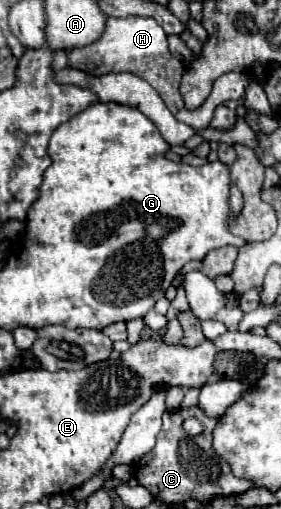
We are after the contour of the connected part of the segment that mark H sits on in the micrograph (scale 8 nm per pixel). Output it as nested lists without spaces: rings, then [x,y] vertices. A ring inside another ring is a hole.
[[[108,17],[106,31],[100,37],[100,41],[68,51],[68,65],[70,65],[70,69],[80,69],[80,71],[96,75],[96,77],[106,75],[106,73],[120,73],[120,71],[134,73],[134,75],[146,79],[158,91],[158,95],[164,99],[166,107],[172,113],[178,113],[180,109],[184,109],[184,101],[178,91],[182,73],[184,73],[184,65],[182,65],[182,61],[172,57],[172,53],[168,51],[166,33],[154,19]]]

